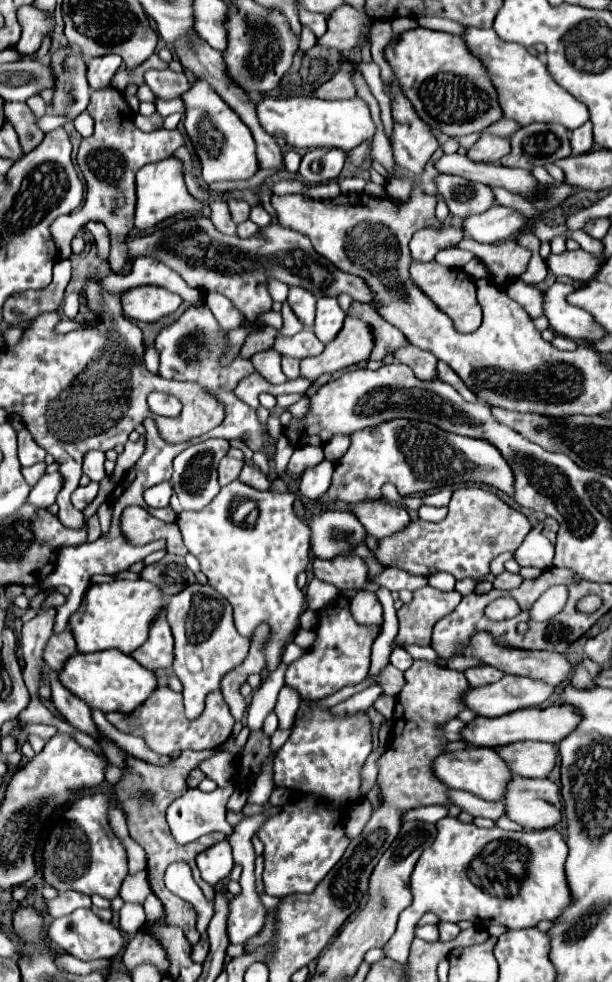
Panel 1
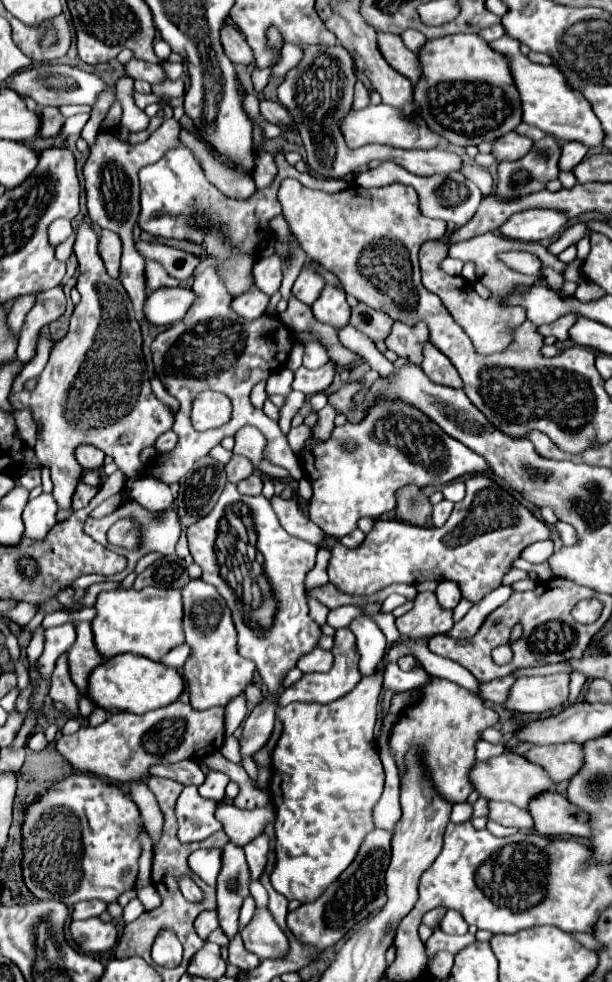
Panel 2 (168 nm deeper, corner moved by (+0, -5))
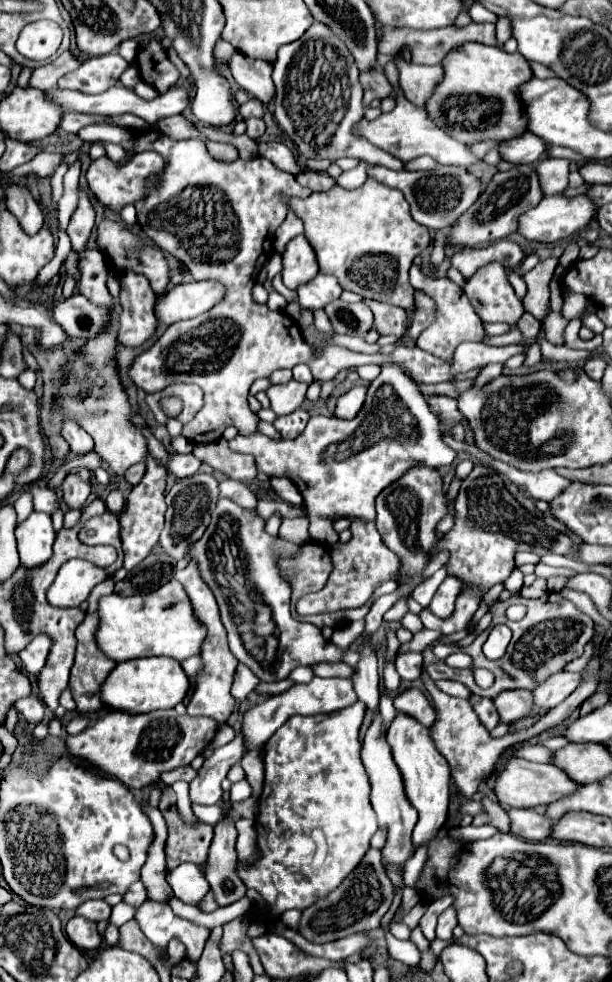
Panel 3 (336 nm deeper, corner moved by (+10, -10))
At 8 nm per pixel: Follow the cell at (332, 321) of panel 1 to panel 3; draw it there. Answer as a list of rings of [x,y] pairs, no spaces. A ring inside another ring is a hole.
[[[318,273],[310,283],[298,287],[298,297],[300,297],[300,307],[308,311],[318,311],[324,309],[330,301],[336,301],[342,293],[338,281],[334,275],[322,275]]]

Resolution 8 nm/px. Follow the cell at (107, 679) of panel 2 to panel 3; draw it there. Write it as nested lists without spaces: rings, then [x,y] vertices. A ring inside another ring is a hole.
[[[146,657],[116,663],[116,669],[108,675],[108,681],[100,685],[100,699],[114,711],[128,713],[148,713],[156,709],[176,707],[188,693],[190,681],[182,671],[180,663],[168,657]]]

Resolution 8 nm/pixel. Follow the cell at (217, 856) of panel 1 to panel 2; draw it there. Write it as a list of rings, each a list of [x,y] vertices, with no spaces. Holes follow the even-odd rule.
[[[212,848],[212,850],[196,850],[188,858],[188,866],[194,874],[198,874],[206,884],[216,884],[216,876],[222,866],[222,852]]]

